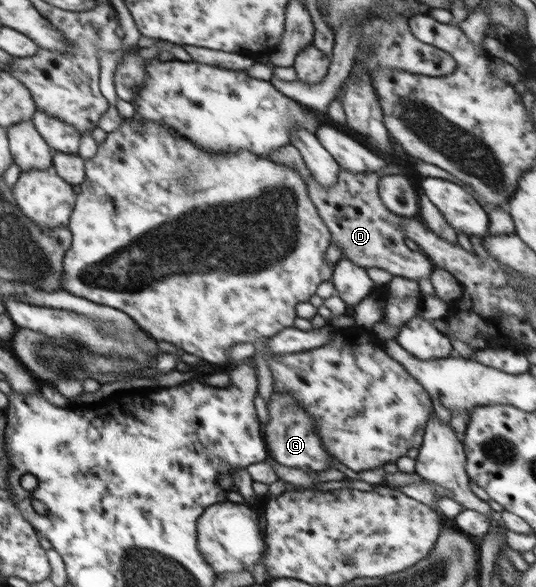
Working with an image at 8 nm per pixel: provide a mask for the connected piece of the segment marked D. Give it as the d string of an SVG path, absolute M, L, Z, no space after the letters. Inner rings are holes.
M291 143L272 150L267 157L302 174L301 178L306 182L309 198L328 227L331 242L341 249L342 258L349 259L361 268L387 270L396 279L418 282L419 279L430 278L435 266L428 257L405 245L406 234L401 228L401 218L391 212L379 196L378 175L340 169L337 182L333 186L324 187L313 178L300 152Z

